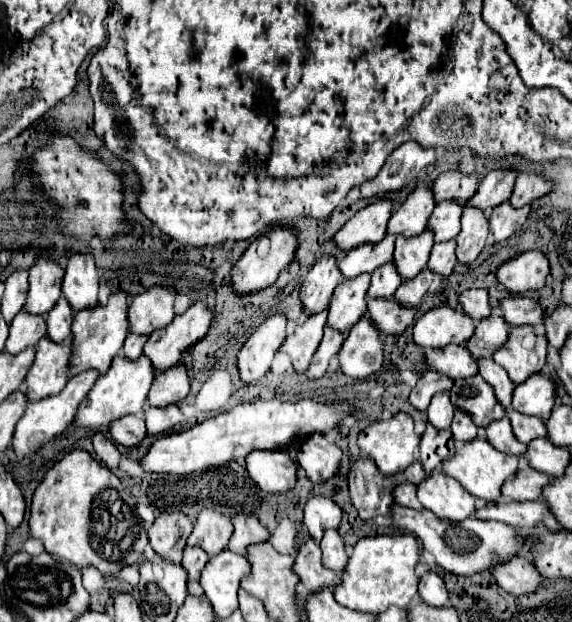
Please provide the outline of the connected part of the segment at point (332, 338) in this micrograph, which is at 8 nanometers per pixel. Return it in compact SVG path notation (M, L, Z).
M325 326L325 336L323 336L315 356L313 356L313 362L311 362L309 370L307 370L309 378L321 378L325 374L325 370L329 366L329 360L341 350L345 338L347 338L345 332L339 332L331 326Z

